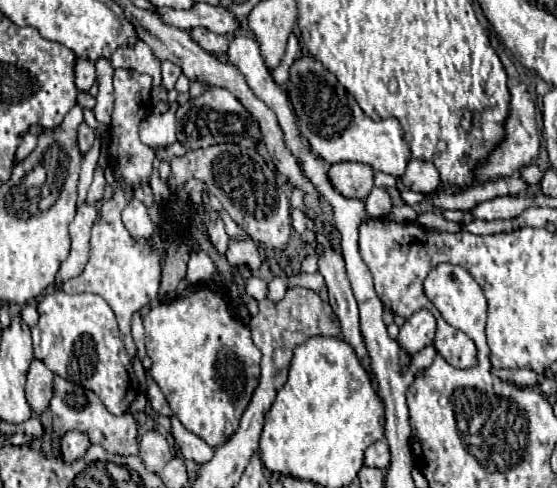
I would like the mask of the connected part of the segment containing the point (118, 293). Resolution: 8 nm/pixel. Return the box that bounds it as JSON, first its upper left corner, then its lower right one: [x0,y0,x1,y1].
[61,189,163,356]

